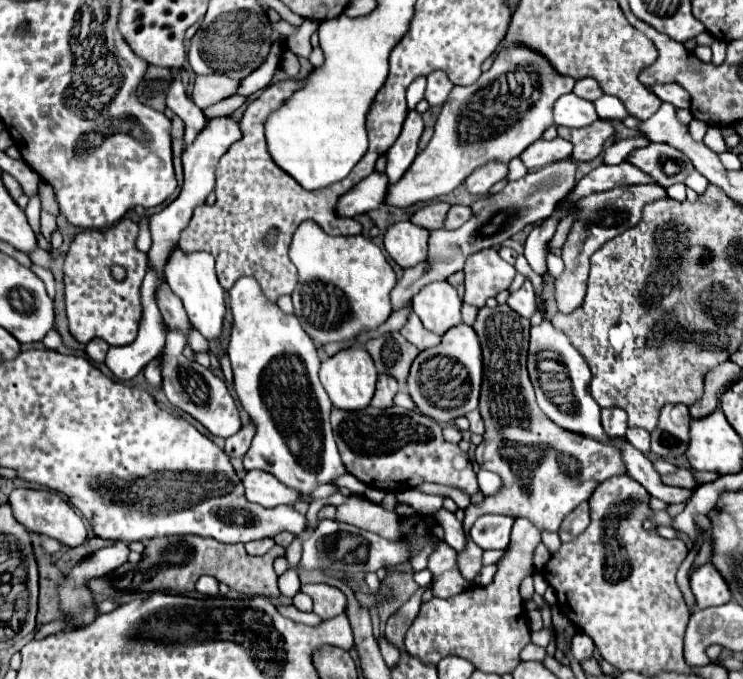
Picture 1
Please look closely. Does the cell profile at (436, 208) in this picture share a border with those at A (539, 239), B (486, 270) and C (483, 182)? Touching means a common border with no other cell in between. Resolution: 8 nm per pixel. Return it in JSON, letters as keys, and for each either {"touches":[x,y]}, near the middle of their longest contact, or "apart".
{"A":"apart","B":"apart","C":"apart"}

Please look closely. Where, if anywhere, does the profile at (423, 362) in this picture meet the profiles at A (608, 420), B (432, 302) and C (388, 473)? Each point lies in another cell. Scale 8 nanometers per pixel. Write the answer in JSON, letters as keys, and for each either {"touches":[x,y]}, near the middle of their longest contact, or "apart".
{"A":"apart","B":{"touches":[450,328]},"C":{"touches":[428,416]}}

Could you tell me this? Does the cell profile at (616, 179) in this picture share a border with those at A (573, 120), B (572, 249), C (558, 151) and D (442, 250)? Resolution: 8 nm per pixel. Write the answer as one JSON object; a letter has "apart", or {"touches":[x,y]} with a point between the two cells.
{"A":"apart","B":{"touches":[612,188]},"C":"apart","D":{"touches":[571,191]}}

